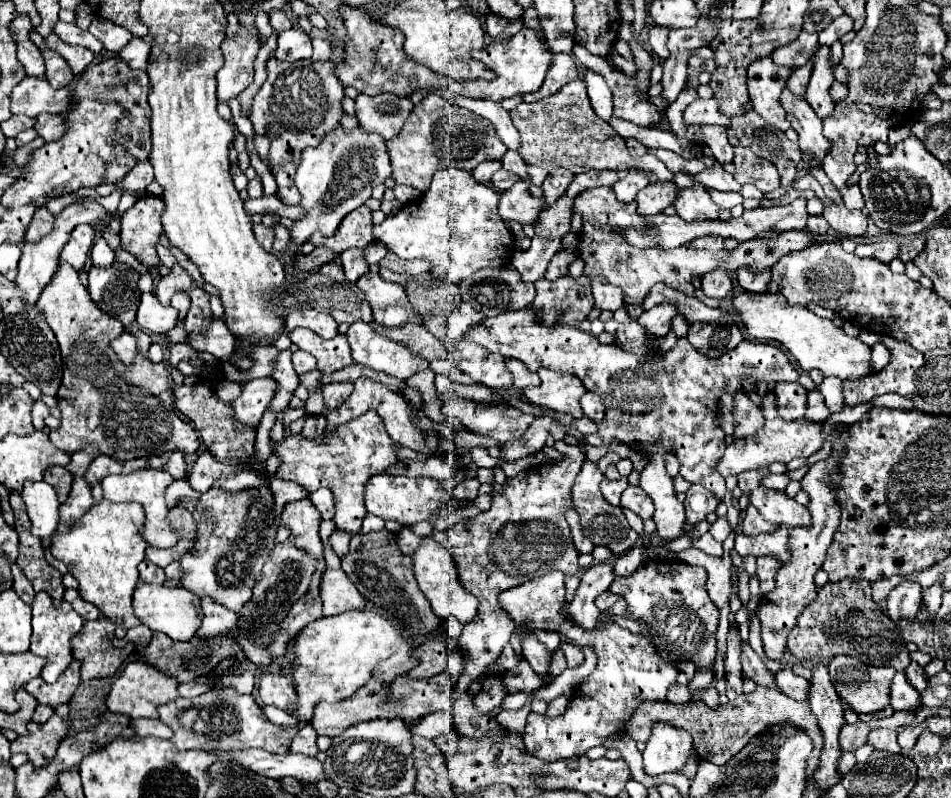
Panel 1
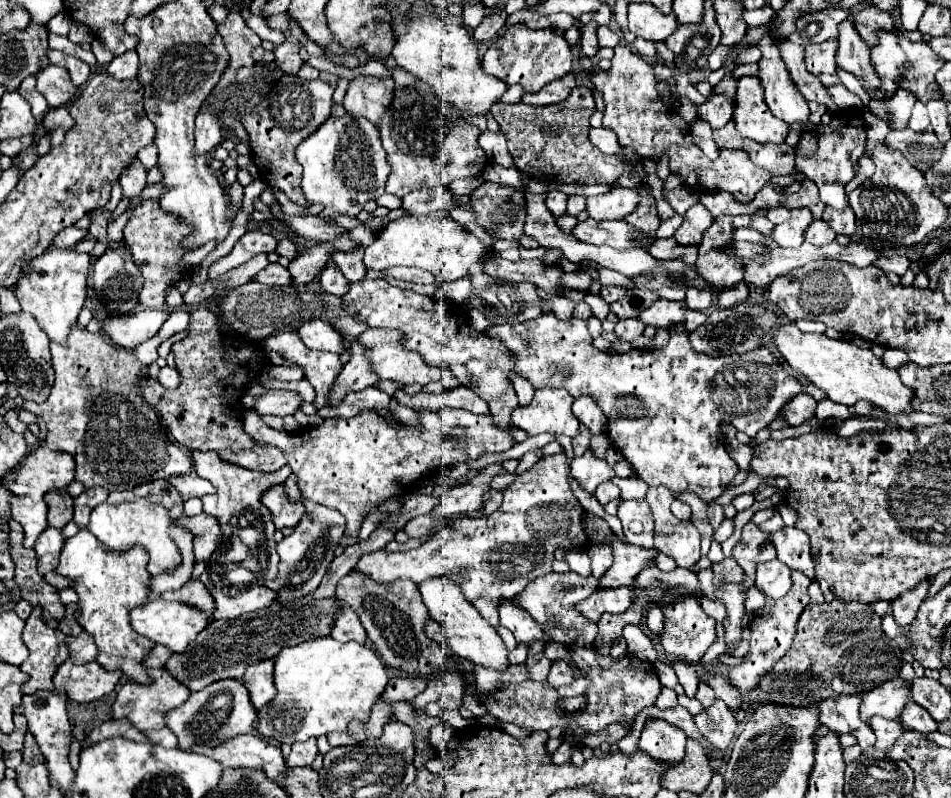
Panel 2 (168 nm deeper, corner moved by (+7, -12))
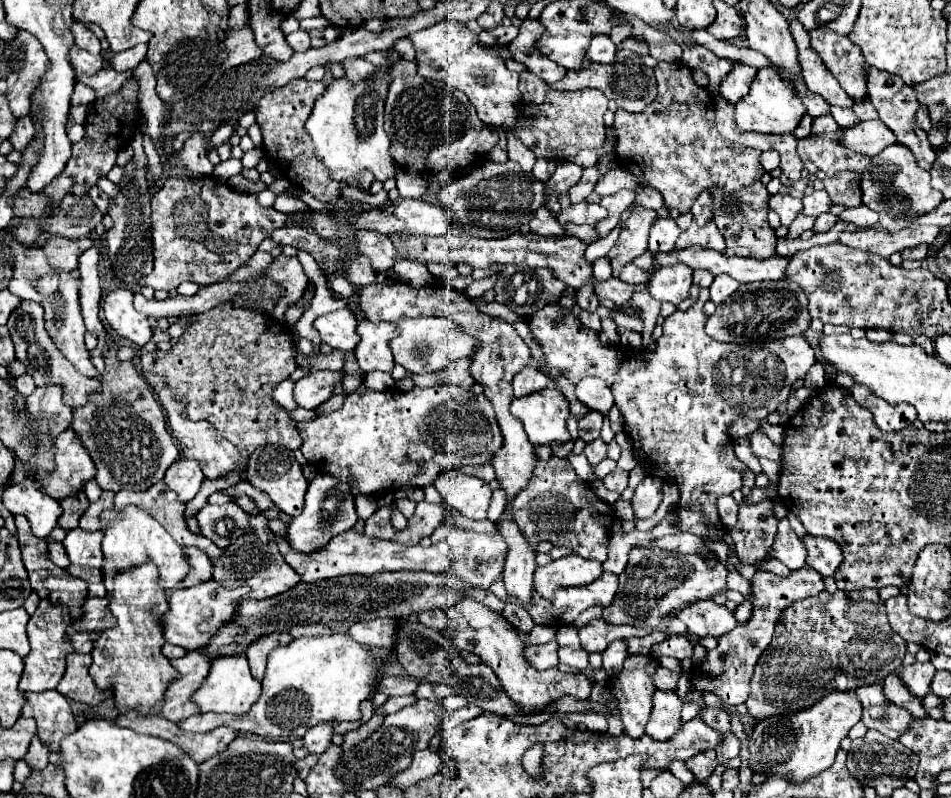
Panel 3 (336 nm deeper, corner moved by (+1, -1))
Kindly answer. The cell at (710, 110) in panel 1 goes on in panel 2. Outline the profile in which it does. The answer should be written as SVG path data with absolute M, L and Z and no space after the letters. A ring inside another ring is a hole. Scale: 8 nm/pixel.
M711 96L697 108L697 120L707 122L713 130L723 128L733 116L733 104L725 96Z

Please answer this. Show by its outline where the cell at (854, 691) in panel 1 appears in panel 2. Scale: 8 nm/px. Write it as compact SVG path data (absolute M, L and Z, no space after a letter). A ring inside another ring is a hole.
M901 678L885 682L875 690L869 690L867 694L859 694L859 696L863 696L863 706L861 706L863 722L869 722L869 718L873 716L895 720L899 718L903 706L911 700L909 684L903 682Z

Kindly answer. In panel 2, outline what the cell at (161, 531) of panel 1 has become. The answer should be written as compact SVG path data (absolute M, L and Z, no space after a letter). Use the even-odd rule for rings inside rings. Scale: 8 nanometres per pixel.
M137 498L135 502L109 504L101 502L93 508L89 530L111 550L127 550L135 544L141 544L149 552L149 574L159 574L167 568L175 568L181 562L181 554L175 546L175 540L169 536L171 518L167 508L159 506L159 502L151 502L149 498Z

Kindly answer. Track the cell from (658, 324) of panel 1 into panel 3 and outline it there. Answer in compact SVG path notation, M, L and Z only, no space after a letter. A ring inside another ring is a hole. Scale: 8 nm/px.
M683 263L671 267L657 267L649 281L649 293L659 301L669 301L679 305L689 297L691 289L691 269Z

